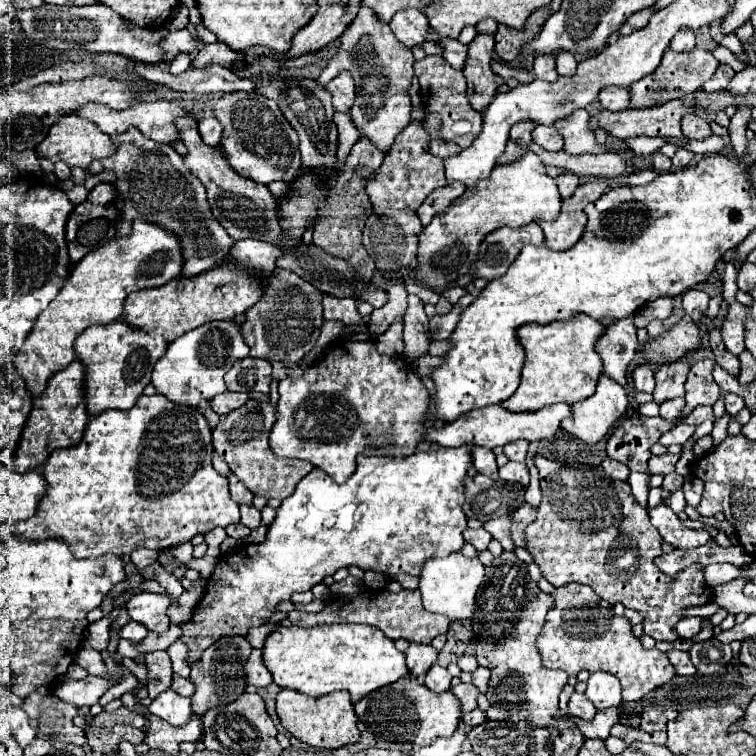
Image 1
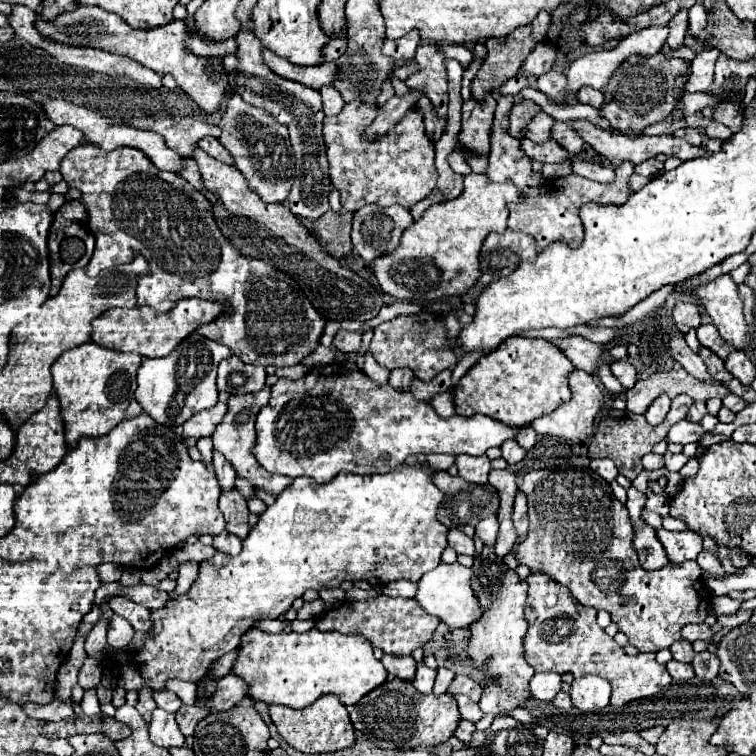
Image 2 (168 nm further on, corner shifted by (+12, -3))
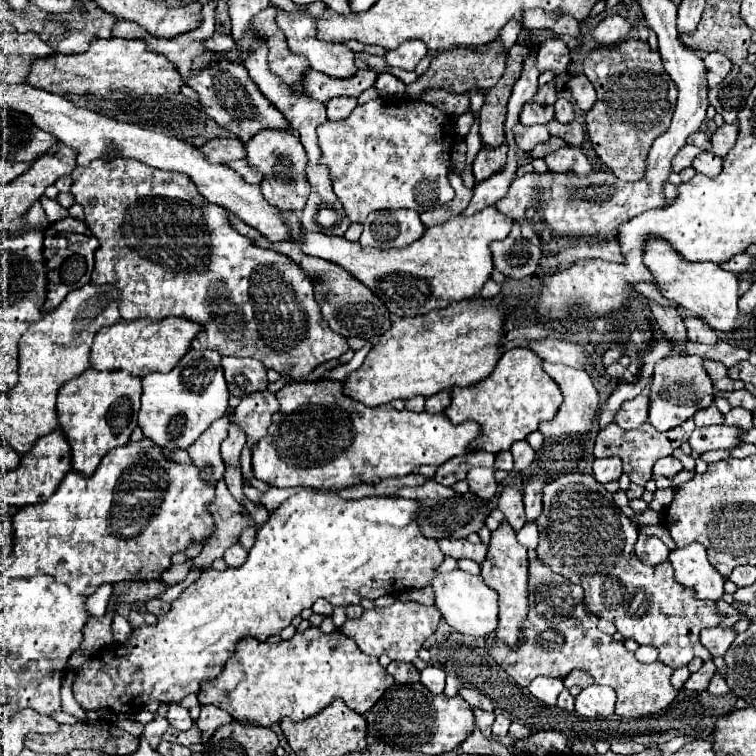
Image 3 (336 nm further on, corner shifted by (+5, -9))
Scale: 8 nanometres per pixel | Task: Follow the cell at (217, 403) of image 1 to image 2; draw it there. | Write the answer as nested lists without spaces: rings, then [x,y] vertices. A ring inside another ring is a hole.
[[[216,403],[212,409],[206,409],[206,411],[200,411],[196,413],[192,419],[188,419],[184,423],[184,433],[182,437],[186,441],[198,441],[202,437],[210,437],[212,431],[216,429],[216,425],[222,421],[224,413],[226,413],[226,403]]]

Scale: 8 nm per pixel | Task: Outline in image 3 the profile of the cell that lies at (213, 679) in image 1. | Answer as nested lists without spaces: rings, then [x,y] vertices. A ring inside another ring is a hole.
[[[193,723],[193,727],[189,731],[181,731],[177,735],[169,735],[169,729],[163,733],[163,739],[171,741],[171,743],[179,743],[179,745],[193,745],[193,743],[201,743],[201,733],[197,723]]]

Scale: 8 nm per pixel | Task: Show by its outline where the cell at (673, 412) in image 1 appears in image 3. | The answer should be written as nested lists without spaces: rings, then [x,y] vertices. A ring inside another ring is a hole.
[[[671,355],[655,365],[653,383],[651,383],[651,405],[649,405],[649,423],[657,431],[669,431],[681,425],[685,419],[693,417],[699,409],[705,409],[713,403],[715,393],[709,375],[703,369],[703,359],[697,355]],[[679,391],[693,391],[689,397]]]

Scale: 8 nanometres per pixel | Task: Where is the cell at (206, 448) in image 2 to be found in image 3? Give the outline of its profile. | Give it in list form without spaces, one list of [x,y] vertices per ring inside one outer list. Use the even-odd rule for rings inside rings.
[[[225,479],[217,481],[217,495],[215,501],[211,503],[211,515],[215,517],[215,533],[205,541],[203,551],[193,559],[191,571],[203,571],[211,567],[215,559],[221,559],[225,549],[235,545],[241,531],[247,525],[255,525],[251,517],[241,517],[243,509],[237,505],[237,501],[231,497]]]

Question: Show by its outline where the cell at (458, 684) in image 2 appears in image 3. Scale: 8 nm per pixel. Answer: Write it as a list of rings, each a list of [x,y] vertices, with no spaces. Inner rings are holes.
[[[461,689],[459,691],[459,695],[471,705],[471,707],[481,707],[481,709],[487,709],[487,711],[493,711],[493,705],[491,705],[491,701],[487,699],[487,697],[483,697],[483,695],[479,695],[477,691],[471,691],[471,689]]]

